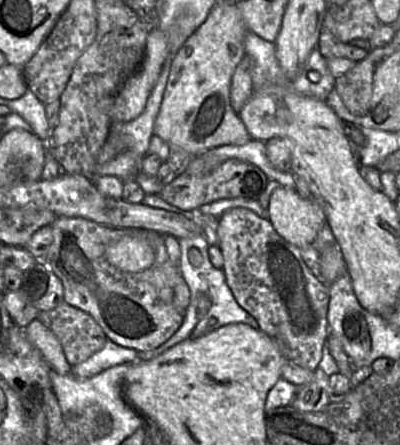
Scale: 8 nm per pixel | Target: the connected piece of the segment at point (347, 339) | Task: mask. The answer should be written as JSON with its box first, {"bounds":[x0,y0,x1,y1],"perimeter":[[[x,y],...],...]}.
{"bounds":[327,273,373,383],"perimeter":[[[348,273],[339,277],[332,284],[328,285],[328,287],[330,293],[327,313],[329,331],[340,340],[344,351],[355,367],[355,383],[360,383],[373,372],[369,367],[363,366],[364,360],[368,357],[372,346],[369,328],[365,319],[364,308],[359,303],[354,292],[351,277]]]}

